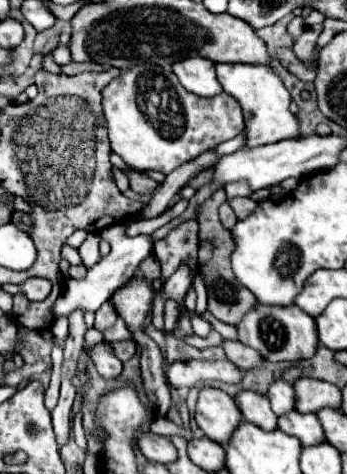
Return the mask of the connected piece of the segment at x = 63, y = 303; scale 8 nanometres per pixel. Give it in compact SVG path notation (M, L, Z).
M110 225L110 227L102 229L100 237L110 243L112 251L106 257L102 257L94 267L90 267L82 279L66 279L64 281L62 293L60 293L60 297L56 299L56 303L50 311L52 321L56 321L60 317L68 317L70 313L74 313L78 309L84 311L84 313L86 311L96 311L104 301L108 301L118 289L122 289L136 275L140 261L146 259L152 253L152 247L154 247L154 241L148 235L128 237L124 225Z

